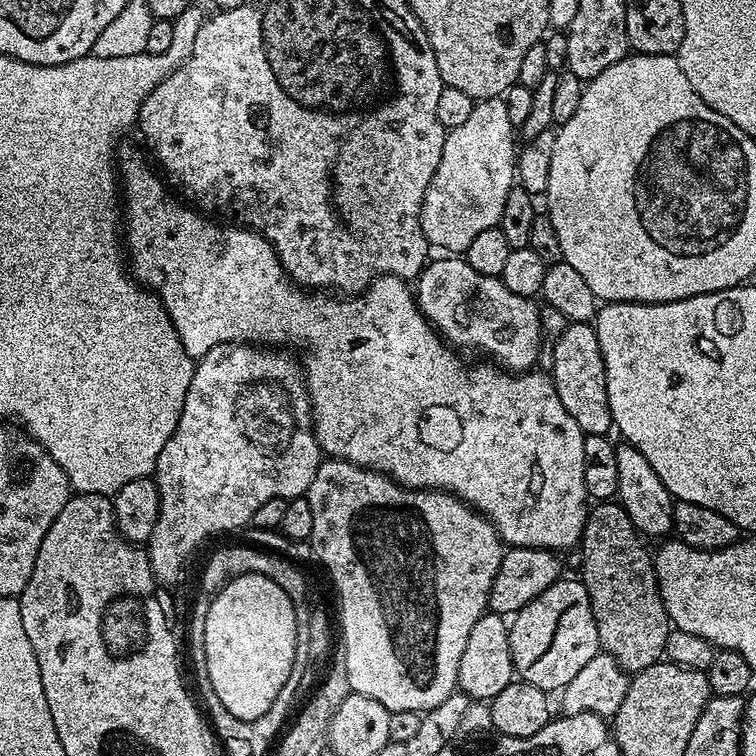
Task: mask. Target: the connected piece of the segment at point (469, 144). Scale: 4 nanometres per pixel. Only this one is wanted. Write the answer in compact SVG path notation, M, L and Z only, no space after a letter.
M504 98L477 100L474 110L462 126L447 129L442 158L424 199L420 225L429 245L445 248L445 253L460 254L474 242L482 230L500 223L502 206L512 192L518 155L517 133L510 122Z

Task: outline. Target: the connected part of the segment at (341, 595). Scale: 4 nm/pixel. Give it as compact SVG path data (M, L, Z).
M335 458L321 459L306 495L310 502L310 510L314 513L310 547L324 563L325 570L332 575L332 584L336 587L337 598L340 599L340 636L344 639L342 655L352 691L366 694L366 698L374 698L374 702L382 702L382 706L386 706L390 713L410 710L423 714L434 706L446 702L446 698L457 691L458 662L462 662L462 650L466 650L470 630L474 630L474 622L478 622L478 618L482 618L485 612L489 611L488 594L494 582L494 574L498 574L502 555L502 541L492 521L485 520L475 508L465 504L460 497L453 496L450 492L406 488L382 472L374 472L371 468L359 468L349 460Z

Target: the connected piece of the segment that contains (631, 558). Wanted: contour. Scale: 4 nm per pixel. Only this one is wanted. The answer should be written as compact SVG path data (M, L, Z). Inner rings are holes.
M600 502L584 520L584 535L578 545L578 552L584 555L582 579L598 626L601 649L629 674L646 670L646 666L664 656L670 631L668 611L656 584L656 569L643 542L620 503Z

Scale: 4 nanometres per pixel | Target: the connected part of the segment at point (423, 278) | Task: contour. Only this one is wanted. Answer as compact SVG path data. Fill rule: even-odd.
M433 259L421 271L418 283L414 288L414 295L420 305L420 311L424 313L428 323L440 333L449 345L461 344L464 348L477 348L478 351L488 355L485 357L499 362L508 370L531 369L539 361L542 349L542 342L540 342L540 338L542 339L542 312L539 307L536 309L537 301L527 296L510 294L510 290L506 290L506 286L499 278L480 274L478 270L474 270L474 266L468 264L467 259L444 259L448 260L434 261L435 259Z

